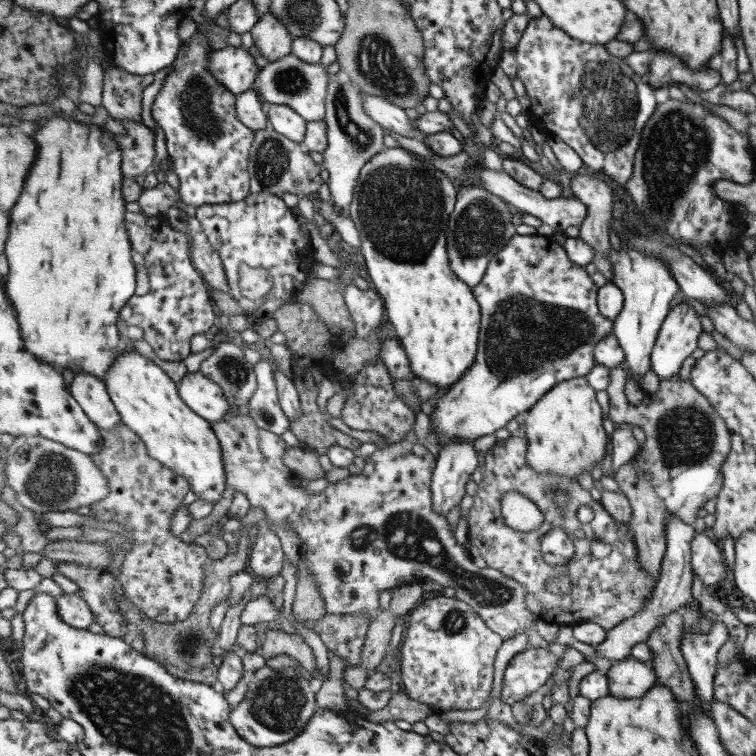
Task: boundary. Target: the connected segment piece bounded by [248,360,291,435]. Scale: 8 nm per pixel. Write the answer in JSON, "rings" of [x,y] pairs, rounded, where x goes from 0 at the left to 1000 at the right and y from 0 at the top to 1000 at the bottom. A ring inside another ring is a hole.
{"rings":[[[354,478],[337,481],[341,497],[340,519],[328,532],[329,548],[337,554],[337,560],[364,574],[374,574],[385,566],[385,556],[377,548],[370,533],[369,513]]]}

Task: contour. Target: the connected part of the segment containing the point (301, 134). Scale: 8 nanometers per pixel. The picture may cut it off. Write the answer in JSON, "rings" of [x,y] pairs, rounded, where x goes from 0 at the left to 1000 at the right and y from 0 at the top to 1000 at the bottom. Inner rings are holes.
{"rings":[[[356,138],[358,169],[389,188],[402,189],[406,177],[406,159],[388,143],[378,139]]]}

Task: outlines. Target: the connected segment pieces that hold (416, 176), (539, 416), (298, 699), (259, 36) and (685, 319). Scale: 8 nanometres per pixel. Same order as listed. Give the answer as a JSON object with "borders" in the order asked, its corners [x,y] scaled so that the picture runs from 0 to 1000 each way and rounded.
{"borders":[[[[508,196],[503,204],[488,212],[478,224],[468,257],[467,269],[459,278],[459,288],[468,295],[472,306],[476,308],[479,320],[478,339],[484,349],[489,370],[503,388],[503,392],[509,397],[512,427],[517,437],[517,443],[533,454],[545,483],[544,488],[549,491],[549,496],[554,496],[557,501],[562,501],[562,504],[567,504],[567,507],[573,507],[581,513],[590,512],[594,516],[594,513],[610,503],[610,499],[615,499],[618,489],[623,488],[634,463],[638,433],[638,407],[631,397],[628,384],[604,365],[604,361],[598,356],[597,348],[594,348],[591,307],[595,303],[597,283],[603,275],[604,246],[602,246],[602,241],[599,241],[599,235],[594,230],[586,228],[583,222],[577,222],[571,213],[567,214],[565,209],[553,209],[553,206],[546,206],[544,201],[538,201],[538,198],[532,196]]],[[[778,499],[757,500],[737,508],[697,545],[693,556],[694,577],[700,581],[697,612],[716,626],[739,626],[758,634],[763,634],[771,622],[780,624],[788,611],[795,614],[798,603],[808,593],[798,554],[798,542],[790,532],[790,516],[782,511]]],[[[349,880],[336,889],[324,926],[307,937],[308,960],[335,987],[358,989],[376,985],[398,972],[419,942],[418,911],[419,903],[401,897],[393,884],[364,886]]],[[[364,17],[348,20],[348,25],[343,25],[332,38],[332,45],[343,71],[356,82],[366,81],[386,69],[388,46]]],[[[907,401],[886,409],[862,470],[862,489],[873,501],[890,499],[901,489],[906,474],[922,463],[927,426],[922,410]]]]}

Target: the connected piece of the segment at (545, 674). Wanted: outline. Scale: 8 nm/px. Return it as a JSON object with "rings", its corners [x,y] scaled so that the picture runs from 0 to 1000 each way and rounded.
{"rings":[[[702,856],[684,864],[668,888],[665,927],[679,934],[716,913],[726,902],[737,878],[739,878],[737,857]]]}

